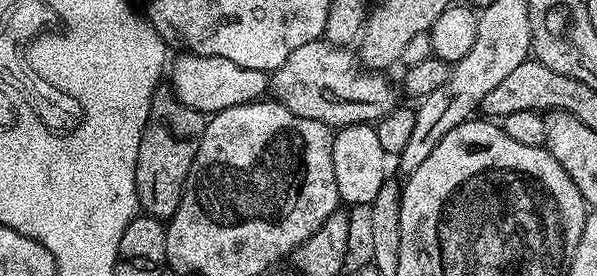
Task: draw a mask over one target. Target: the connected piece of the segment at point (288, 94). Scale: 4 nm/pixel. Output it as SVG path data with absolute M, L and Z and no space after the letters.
M322 38L307 42L307 46L299 46L299 50L291 52L291 58L283 62L271 76L271 92L276 103L283 104L291 114L299 114L299 118L311 118L320 124L329 125L330 129L346 128L352 124L373 124L382 120L399 107L397 88L388 80L388 75L377 70L364 67L356 51L340 44L330 44Z

